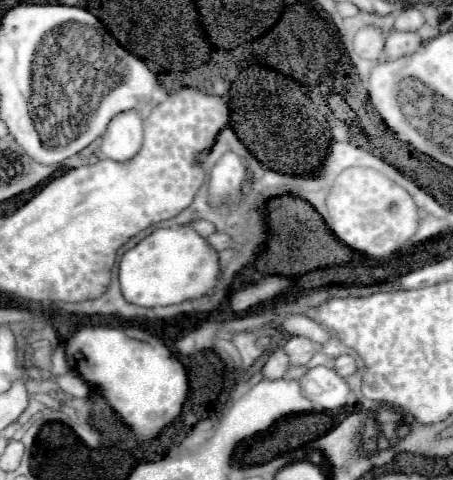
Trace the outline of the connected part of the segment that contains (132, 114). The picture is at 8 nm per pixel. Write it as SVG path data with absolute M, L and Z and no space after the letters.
M127 110L117 114L103 138L101 138L101 154L105 158L125 162L131 160L143 144L143 120L137 110Z

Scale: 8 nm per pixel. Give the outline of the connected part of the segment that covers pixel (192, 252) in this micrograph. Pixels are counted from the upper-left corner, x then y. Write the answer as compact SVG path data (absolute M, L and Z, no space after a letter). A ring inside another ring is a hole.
M187 224L153 230L135 248L127 250L119 264L119 282L121 282L123 296L129 302L133 302L137 306L145 306L145 308L171 306L171 304L181 304L185 300L207 296L213 290L217 276L219 276L219 256L215 254L215 250L211 250L211 246L207 246L207 240L203 236L199 236Z

